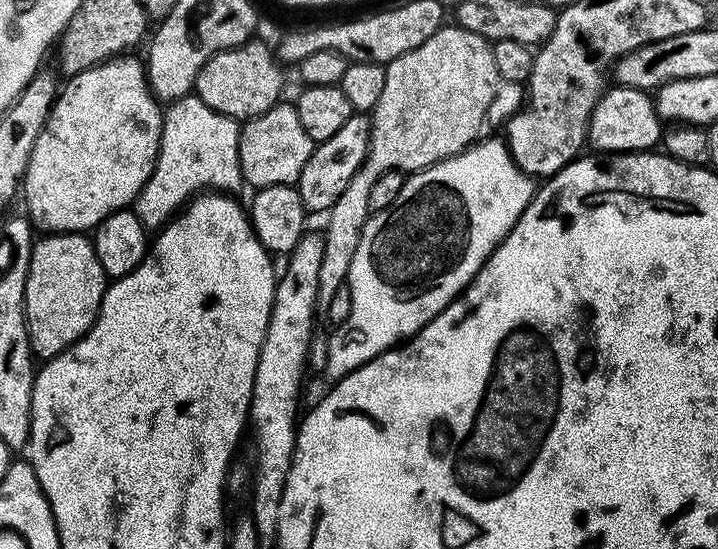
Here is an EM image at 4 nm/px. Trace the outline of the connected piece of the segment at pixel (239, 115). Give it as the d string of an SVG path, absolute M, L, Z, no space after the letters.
M253 38L243 47L227 49L210 57L198 74L194 94L202 98L210 110L218 110L218 114L226 114L231 120L247 122L281 103L284 76L280 68L282 64L275 51L267 48L259 38Z

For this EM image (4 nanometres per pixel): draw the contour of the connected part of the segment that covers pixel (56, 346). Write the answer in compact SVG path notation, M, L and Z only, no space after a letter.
M82 232L41 235L31 245L26 263L24 309L32 355L41 361L53 360L94 326L110 280L102 270L102 262L98 262L98 254L94 254L91 239Z

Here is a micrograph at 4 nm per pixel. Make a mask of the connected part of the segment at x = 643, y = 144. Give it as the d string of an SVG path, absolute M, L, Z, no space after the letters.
M612 86L594 106L588 123L588 144L597 153L647 152L655 149L662 140L662 121L656 113L653 97L637 88Z

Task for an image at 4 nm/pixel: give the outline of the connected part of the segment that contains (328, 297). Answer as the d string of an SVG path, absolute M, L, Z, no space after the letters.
M442 26L430 38L426 38L426 42L422 42L422 46L418 46L414 50L410 50L406 54L402 54L398 58L394 58L388 65L386 65L386 83L382 90L382 95L378 97L378 106L374 106L370 113L372 121L372 133L370 134L370 146L366 158L362 162L362 166L358 170L358 174L354 174L354 178L350 178L350 182L346 185L346 190L342 190L338 202L334 202L334 206L326 213L326 220L328 225L322 228L322 235L324 237L324 245L322 246L322 267L318 273L318 294L316 295L316 311L317 313L327 313L330 301L334 299L334 293L337 292L338 286L346 283L348 275L350 274L350 262L354 262L354 254L358 250L358 242L362 242L362 230L366 226L368 217L370 215L368 207L370 206L370 190L374 187L374 182L378 182L378 178L382 178L382 174L387 172L403 172L411 174L414 172L421 172L424 168L434 166L443 160L449 160L452 156L456 156L463 152L466 148L471 148L473 144L491 137L492 132L499 129L501 126L508 123L508 119L513 116L522 106L522 88L521 85L514 82L506 82L506 78L502 78L502 74L498 74L498 69L494 66L494 54L492 53L492 44L476 33L471 33L459 26Z

